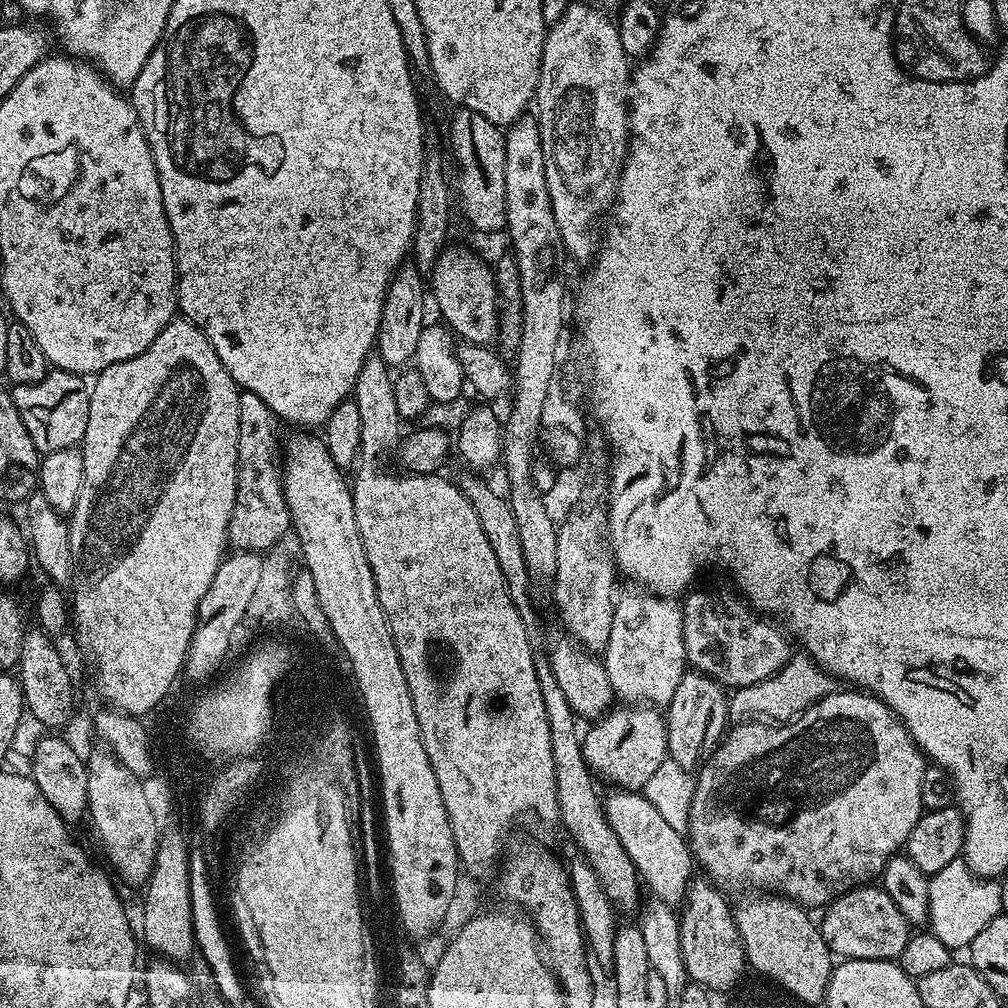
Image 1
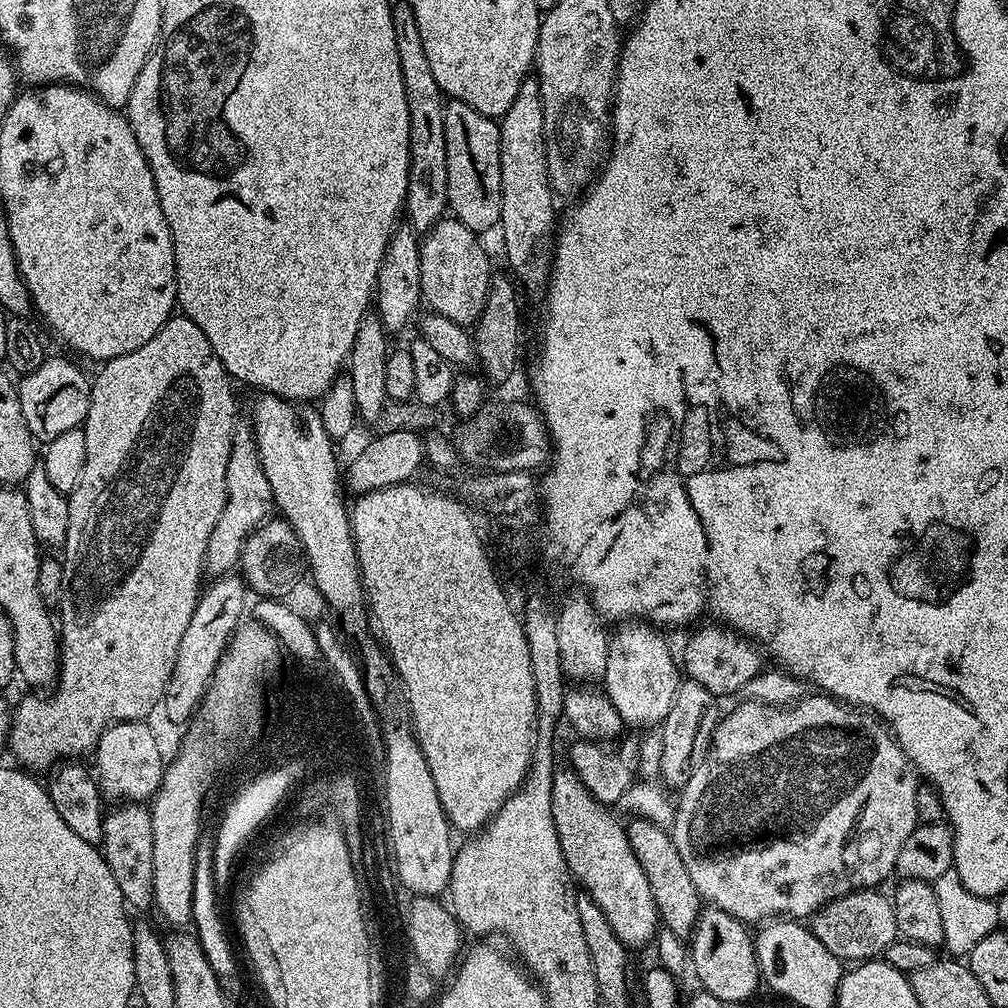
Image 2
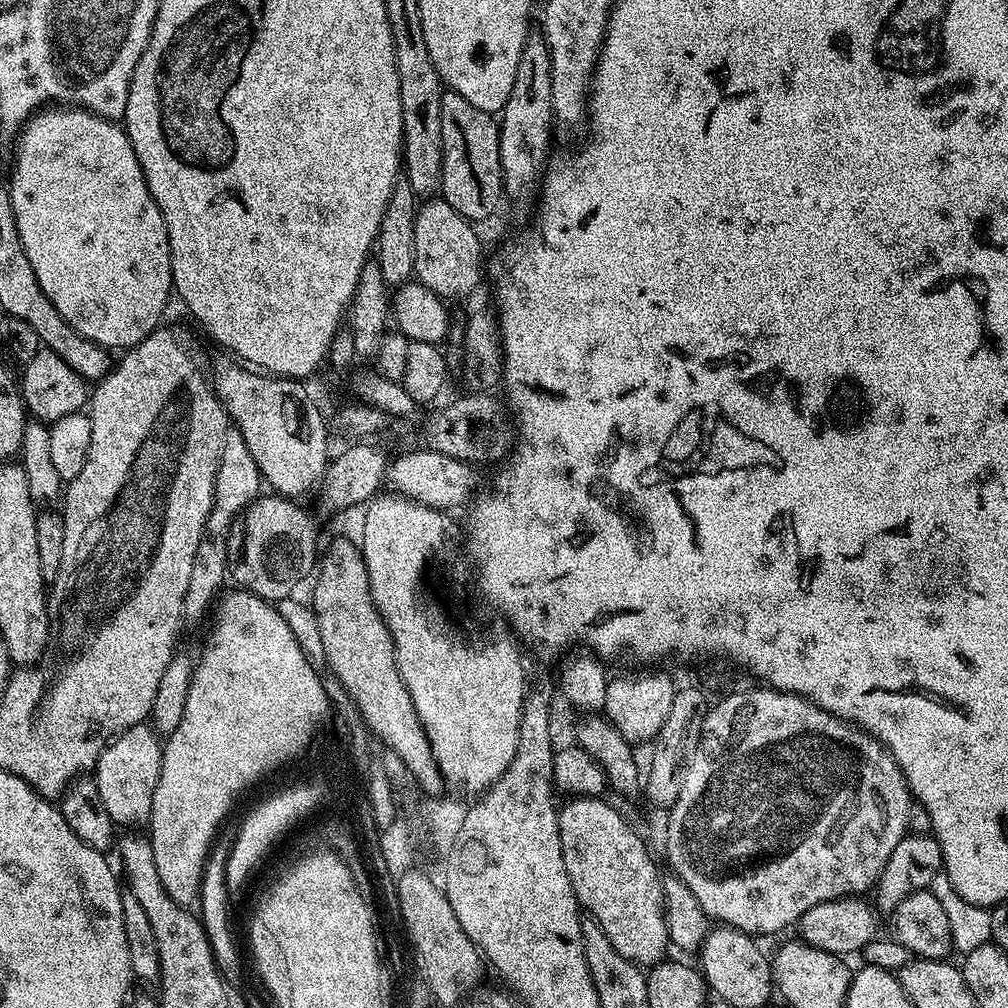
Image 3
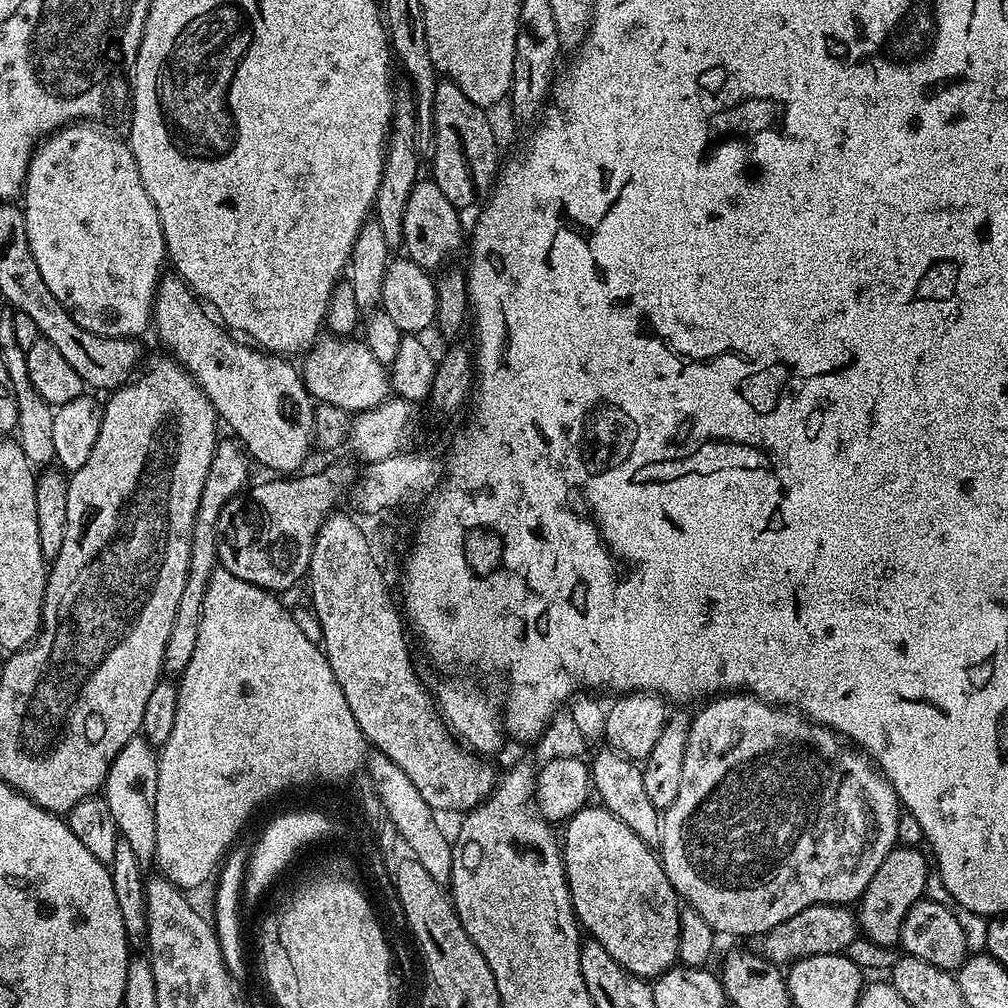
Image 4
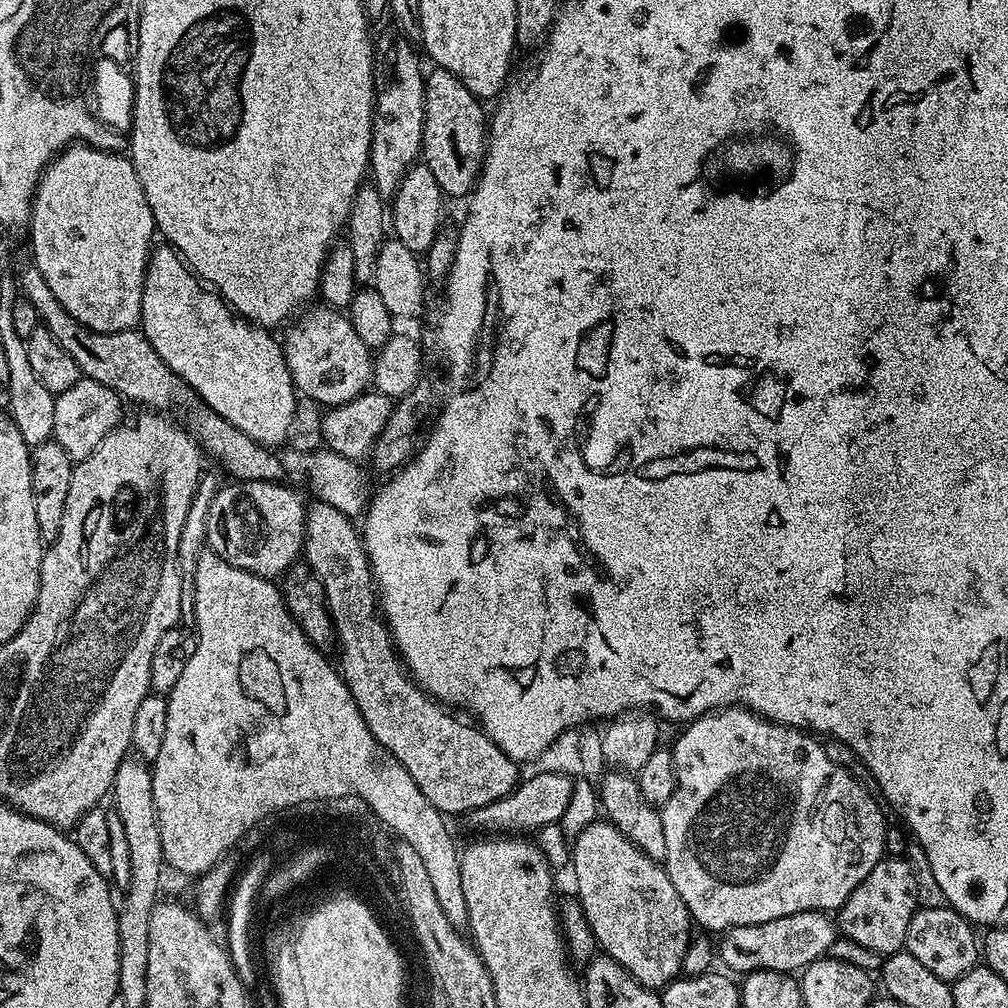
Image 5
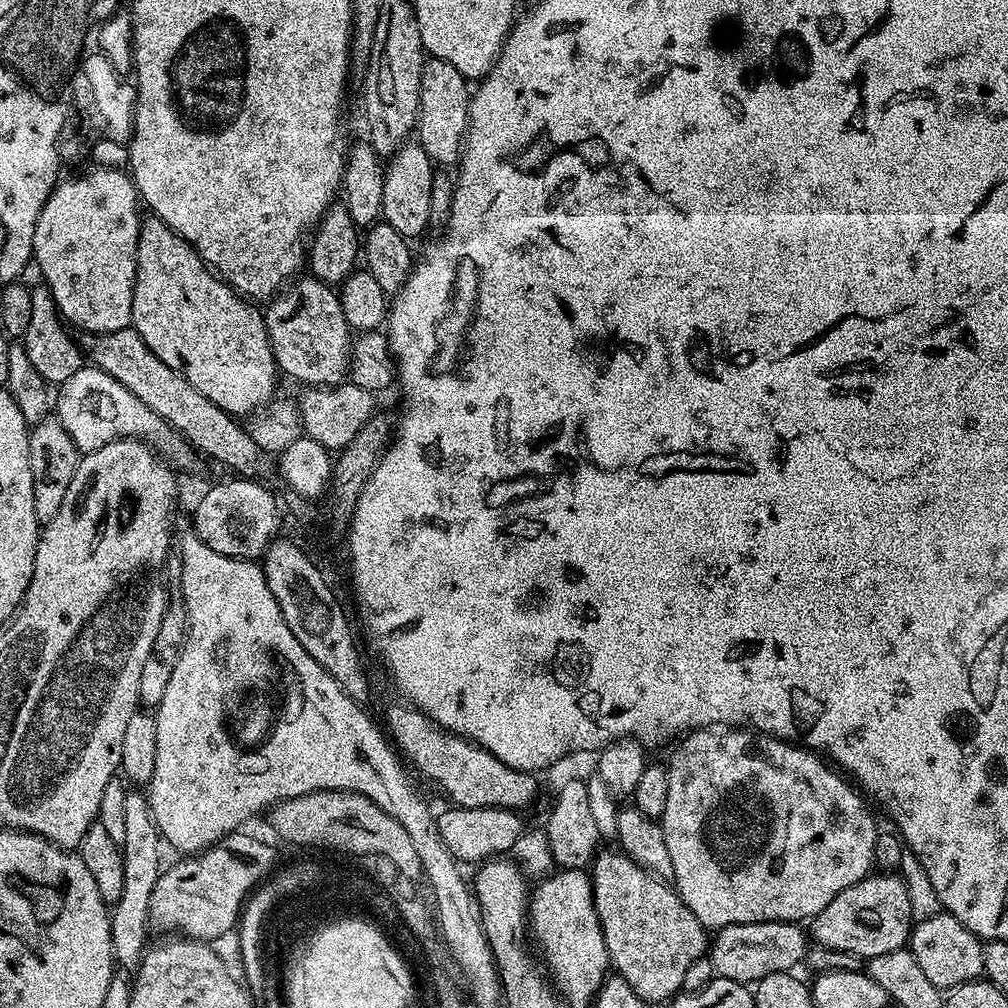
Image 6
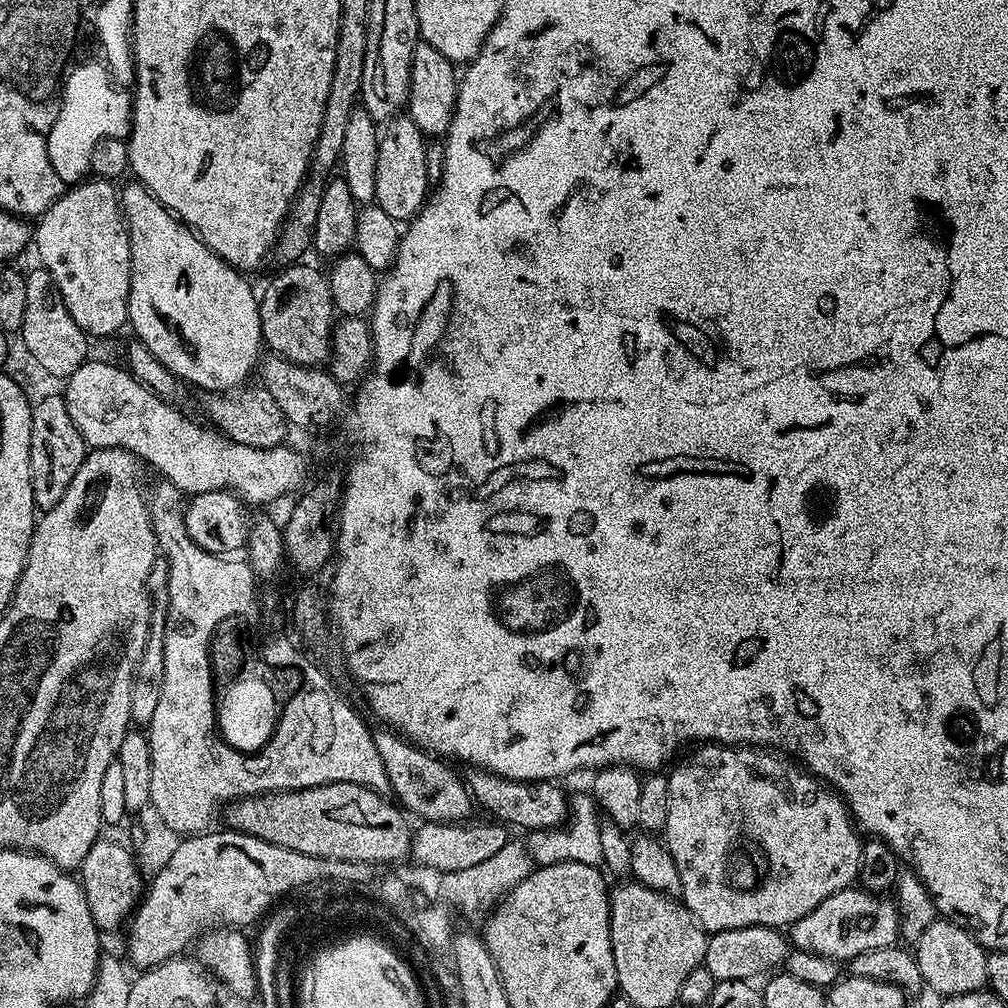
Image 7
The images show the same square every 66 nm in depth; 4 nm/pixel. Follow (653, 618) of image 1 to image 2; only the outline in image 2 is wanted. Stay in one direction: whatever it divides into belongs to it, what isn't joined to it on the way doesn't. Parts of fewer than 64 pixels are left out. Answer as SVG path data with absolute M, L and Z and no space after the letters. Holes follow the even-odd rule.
M624 622L617 632L611 633L606 658L606 674L602 691L614 702L614 710L624 719L625 725L636 728L652 728L664 723L670 714L670 702L674 702L674 690L682 679L678 660L668 649L668 640L659 627L648 622Z

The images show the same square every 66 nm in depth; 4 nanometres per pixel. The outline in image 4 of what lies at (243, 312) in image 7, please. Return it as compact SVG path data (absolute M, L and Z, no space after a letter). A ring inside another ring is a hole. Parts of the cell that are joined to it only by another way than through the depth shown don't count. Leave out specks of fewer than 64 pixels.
M179 278L161 279L152 303L152 324L154 332L160 335L160 340L168 344L167 351L174 354L174 359L185 368L200 384L200 389L208 393L210 402L216 408L217 417L222 418L238 434L238 439L244 445L249 457L260 464L265 464L272 474L292 474L297 471L296 464L304 460L308 451L313 451L313 411L314 399L304 389L304 380L297 369L288 368L289 361L284 358L274 358L273 353L263 350L251 350L249 345L241 342L235 335L226 334L223 327L218 326L215 319L208 320L204 312L200 312L199 303L192 304L194 293Z

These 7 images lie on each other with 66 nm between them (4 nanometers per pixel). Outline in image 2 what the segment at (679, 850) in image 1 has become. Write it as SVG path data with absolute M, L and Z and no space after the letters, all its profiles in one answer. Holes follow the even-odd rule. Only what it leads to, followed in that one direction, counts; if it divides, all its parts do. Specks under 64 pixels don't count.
M639 818L629 819L626 831L638 862L642 862L646 882L650 882L650 894L654 894L661 925L676 936L691 937L700 917L702 901L686 871L686 862L682 862L682 857L678 854L678 846L674 846L671 831L667 827Z

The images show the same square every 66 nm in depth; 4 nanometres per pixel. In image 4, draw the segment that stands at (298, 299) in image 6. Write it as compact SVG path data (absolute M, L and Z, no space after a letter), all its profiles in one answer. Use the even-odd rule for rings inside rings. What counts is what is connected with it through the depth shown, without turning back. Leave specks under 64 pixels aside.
M329 338L309 349L306 361L300 365L304 389L315 401L334 405L355 414L380 405L391 395L391 377L387 367L378 362L370 348L356 338Z

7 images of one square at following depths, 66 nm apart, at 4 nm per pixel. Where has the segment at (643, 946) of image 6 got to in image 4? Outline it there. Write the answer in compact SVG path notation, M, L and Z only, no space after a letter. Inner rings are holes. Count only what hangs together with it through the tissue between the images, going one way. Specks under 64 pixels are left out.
M585 806L580 812L568 819L563 825L564 836L562 832L562 855L564 858L564 873L568 879L568 889L572 895L572 905L576 911L577 921L585 933L590 934L591 939L597 940L602 946L606 946L606 954L610 954L610 958L614 958L614 962L621 964L626 970L630 970L635 976L645 978L655 978L661 976L667 968L673 967L677 963L676 955L678 954L678 934L680 933L680 910L682 901L676 895L674 886L670 886L670 878L666 878L666 870L660 862L660 857L646 842L642 842L642 838L638 838L638 834L634 834L634 830L630 830L630 826L626 826L626 822L622 822L622 818L614 818L614 814L610 814L610 810L603 806Z

